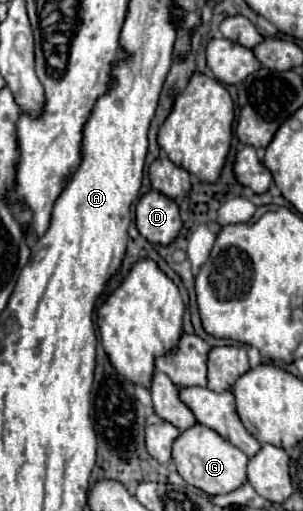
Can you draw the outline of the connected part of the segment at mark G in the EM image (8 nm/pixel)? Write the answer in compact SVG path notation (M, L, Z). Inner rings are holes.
M195 423L193 427L179 433L179 437L173 441L173 463L179 471L179 475L193 487L205 491L207 495L221 495L231 493L237 487L241 487L247 481L245 467L249 457L235 445L231 445L227 439L223 439L213 429Z

